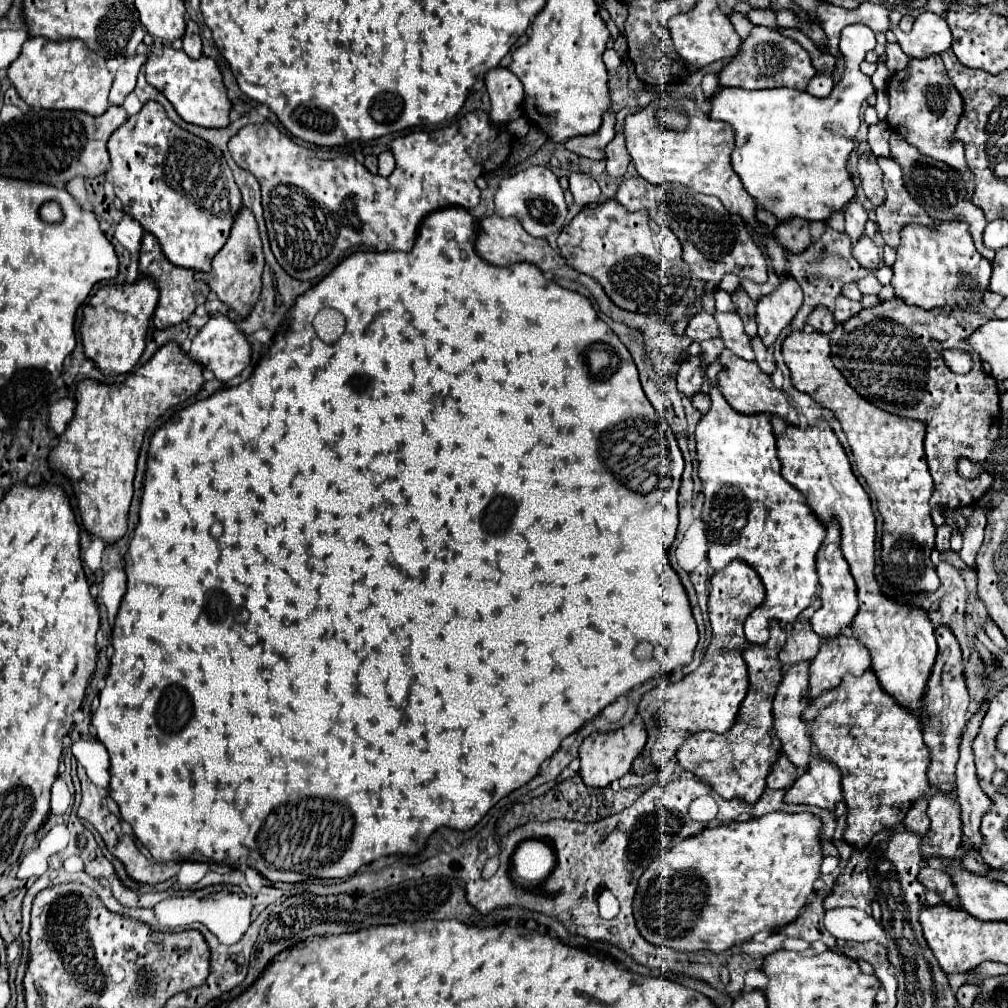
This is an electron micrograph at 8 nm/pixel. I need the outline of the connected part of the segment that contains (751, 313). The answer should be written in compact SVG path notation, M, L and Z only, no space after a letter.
M737 289L733 293L733 303L737 307L739 317L745 323L745 333L753 339L757 337L757 323L755 323L755 303L749 299L749 295L743 289Z

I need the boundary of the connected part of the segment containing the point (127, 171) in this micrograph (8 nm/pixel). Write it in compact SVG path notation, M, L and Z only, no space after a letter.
M149 101L143 109L129 117L119 131L109 137L111 165L105 179L113 185L115 195L123 203L123 211L141 223L143 231L157 237L163 255L177 267L193 271L211 271L211 261L227 243L235 215L241 211L241 193L233 181L233 173L219 149L213 149L205 139L177 127L165 115L165 109Z

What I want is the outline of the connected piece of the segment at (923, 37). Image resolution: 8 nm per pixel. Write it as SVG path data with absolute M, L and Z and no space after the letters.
M923 11L909 33L895 29L897 43L901 45L903 53L915 59L925 59L931 55L939 55L951 47L951 31L947 27L945 17Z

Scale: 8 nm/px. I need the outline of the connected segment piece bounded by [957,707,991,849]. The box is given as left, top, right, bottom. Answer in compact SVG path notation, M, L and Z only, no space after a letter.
M979 707L967 721L967 725L961 733L959 761L957 761L957 801L961 805L963 835L975 843L975 849L979 849L979 843L981 843L979 819L991 807L991 799L987 795L983 795L983 791L977 783L973 751L971 751L971 743L979 731L983 715L985 715L985 707Z

